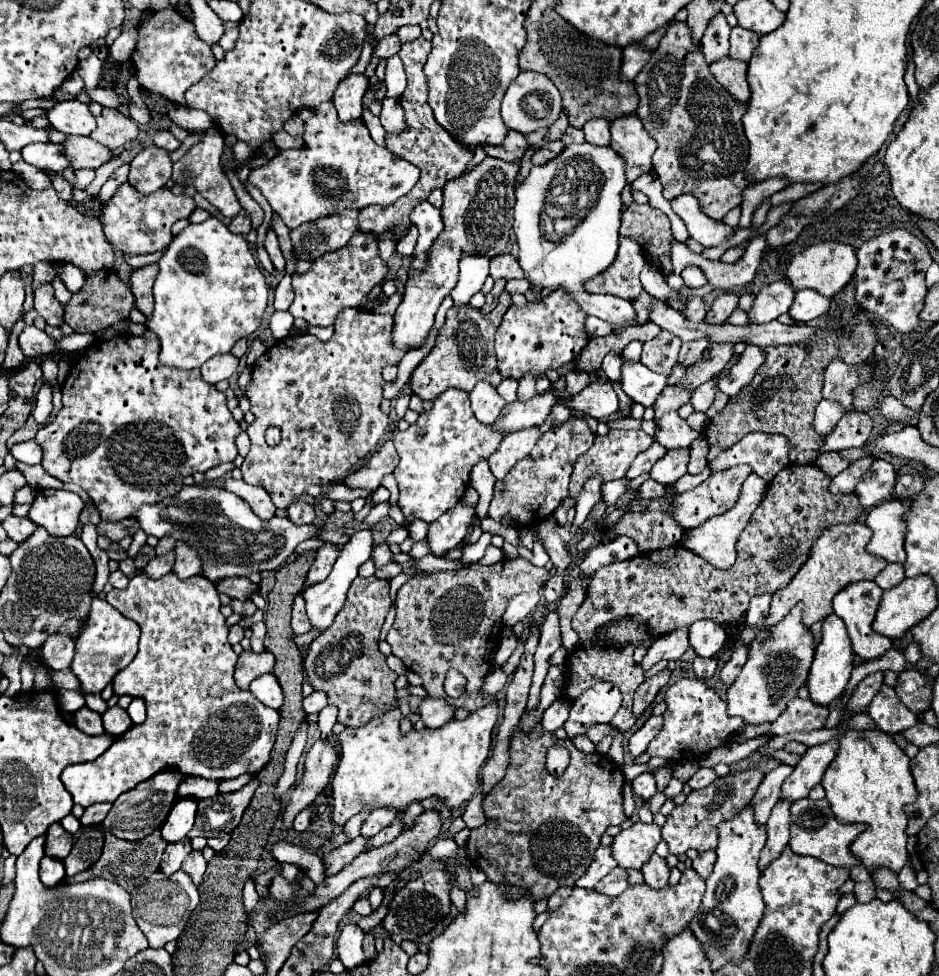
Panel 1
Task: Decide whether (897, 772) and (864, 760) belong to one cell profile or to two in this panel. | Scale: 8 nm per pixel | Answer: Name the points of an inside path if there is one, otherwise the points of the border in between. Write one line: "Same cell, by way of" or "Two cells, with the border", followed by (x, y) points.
Same cell, by way of (893, 777)

